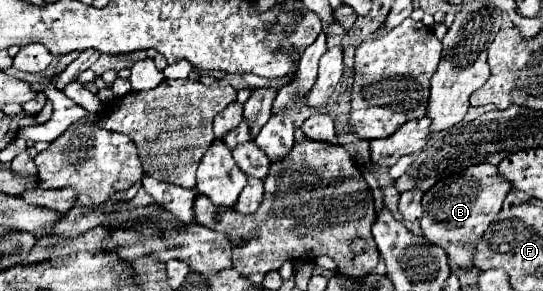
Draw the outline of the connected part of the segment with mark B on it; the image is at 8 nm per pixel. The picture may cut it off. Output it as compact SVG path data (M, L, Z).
M477 164L455 174L455 178L439 180L431 190L423 194L425 214L419 224L425 240L429 244L441 246L449 258L449 264L469 272L469 264L473 264L475 256L475 246L481 242L481 236L499 214L509 190L509 182L499 178L497 166L493 164Z

